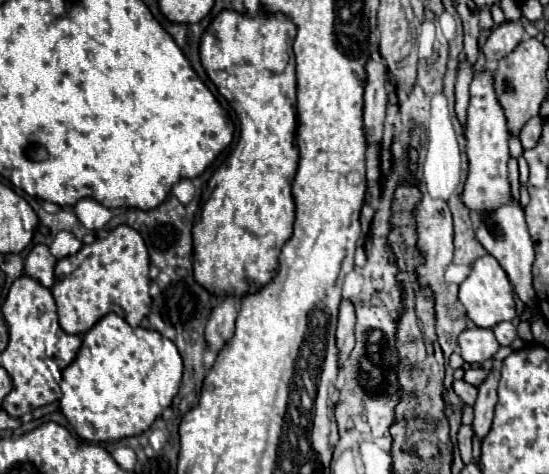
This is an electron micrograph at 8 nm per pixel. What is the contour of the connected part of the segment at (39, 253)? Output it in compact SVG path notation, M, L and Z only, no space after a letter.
M37 244L29 252L29 256L25 258L25 274L31 276L33 280L37 280L41 286L51 288L53 286L53 266L55 266L55 262L57 260L51 256L49 248L45 244Z

